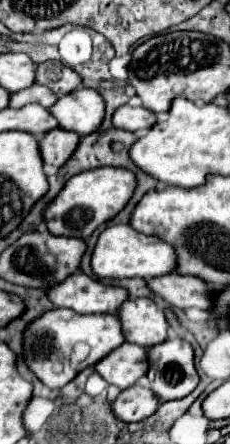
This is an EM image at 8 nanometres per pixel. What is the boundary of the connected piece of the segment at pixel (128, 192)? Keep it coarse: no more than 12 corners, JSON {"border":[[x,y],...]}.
{"border":[[129,169],[75,175],[45,211],[53,235],[87,239],[131,199]]}

